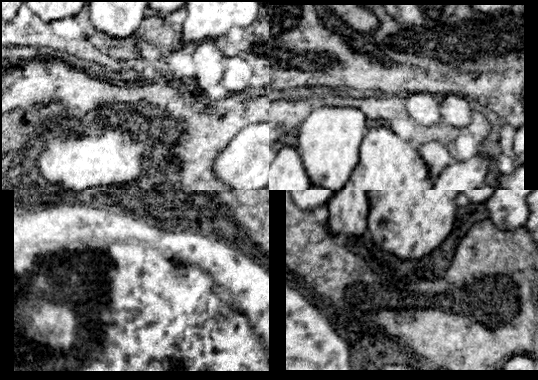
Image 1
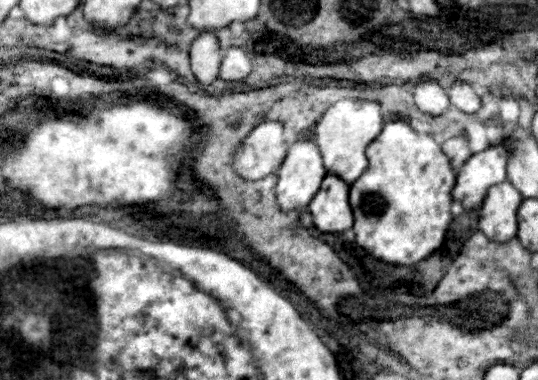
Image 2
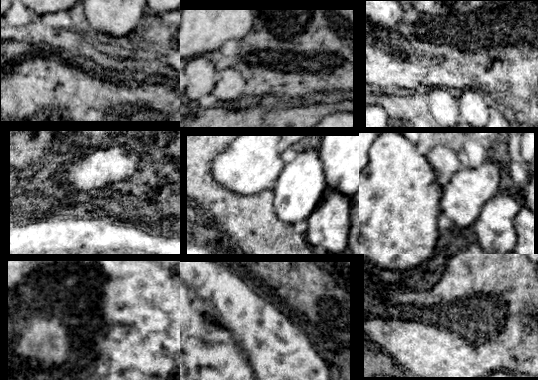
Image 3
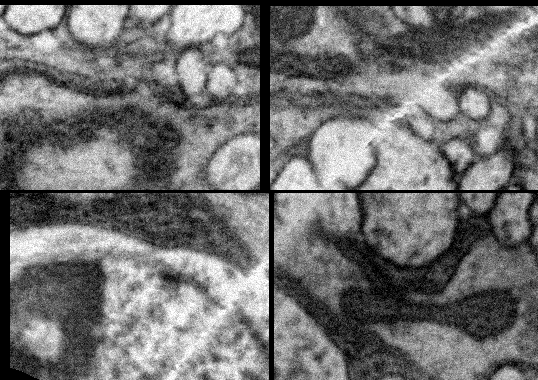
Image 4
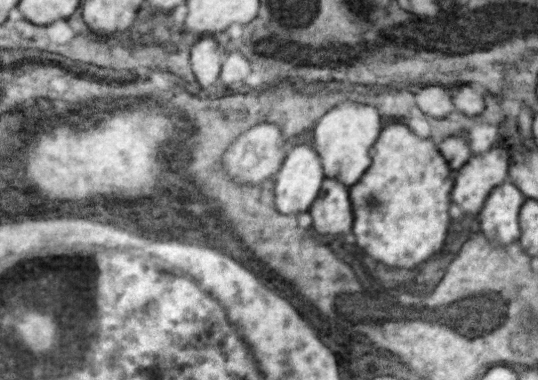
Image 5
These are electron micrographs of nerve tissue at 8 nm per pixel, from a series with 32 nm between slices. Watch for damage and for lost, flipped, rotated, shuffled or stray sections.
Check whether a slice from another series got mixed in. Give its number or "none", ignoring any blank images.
none

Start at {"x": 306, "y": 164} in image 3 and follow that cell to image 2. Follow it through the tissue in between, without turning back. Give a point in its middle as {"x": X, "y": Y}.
{"x": 298, "y": 181}

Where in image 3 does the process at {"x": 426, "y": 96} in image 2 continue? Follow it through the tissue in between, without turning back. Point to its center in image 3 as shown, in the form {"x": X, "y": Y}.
{"x": 445, "y": 109}

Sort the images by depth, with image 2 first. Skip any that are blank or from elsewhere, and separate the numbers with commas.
2, 5, 4, 1, 3

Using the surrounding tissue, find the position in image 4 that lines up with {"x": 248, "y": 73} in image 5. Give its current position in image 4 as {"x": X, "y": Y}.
{"x": 234, "y": 82}

